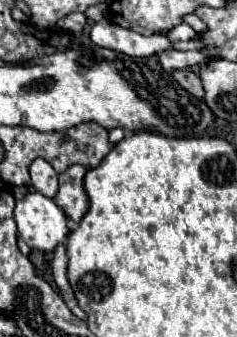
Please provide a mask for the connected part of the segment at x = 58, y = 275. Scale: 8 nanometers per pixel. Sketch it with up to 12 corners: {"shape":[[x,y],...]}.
{"shape":[[63,244],[55,248],[53,280],[65,304],[77,318],[87,314],[77,304],[67,280],[67,255]]}

